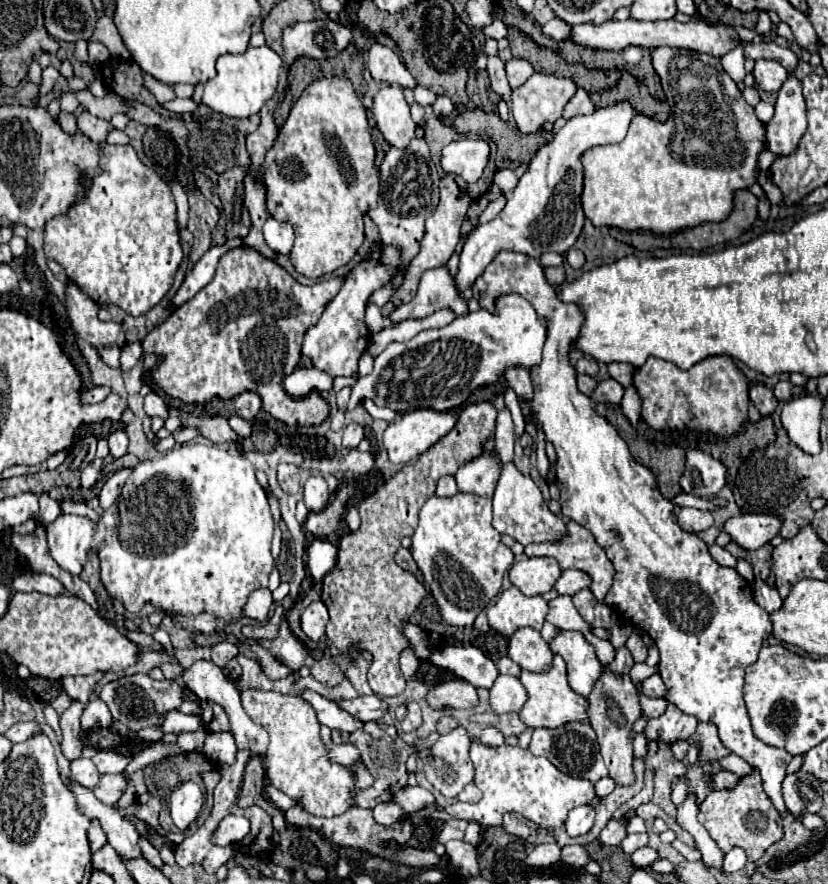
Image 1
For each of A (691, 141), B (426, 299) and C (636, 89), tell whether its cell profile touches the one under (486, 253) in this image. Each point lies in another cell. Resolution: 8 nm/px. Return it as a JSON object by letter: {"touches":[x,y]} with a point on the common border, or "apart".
{"A":{"touches":[611,143]},"B":{"touches":[455,286]},"C":{"touches":[622,101]}}

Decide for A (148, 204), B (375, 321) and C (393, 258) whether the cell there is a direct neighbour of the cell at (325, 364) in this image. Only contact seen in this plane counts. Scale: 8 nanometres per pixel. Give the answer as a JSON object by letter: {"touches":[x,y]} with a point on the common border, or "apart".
{"A":"apart","B":{"touches":[365,320]},"C":{"touches":[382,263]}}

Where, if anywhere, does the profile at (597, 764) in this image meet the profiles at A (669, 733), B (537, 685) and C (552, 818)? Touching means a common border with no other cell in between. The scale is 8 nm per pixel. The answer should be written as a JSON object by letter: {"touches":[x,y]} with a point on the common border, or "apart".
{"A":"apart","B":{"touches":[560,725]},"C":{"touches":[557,767]}}

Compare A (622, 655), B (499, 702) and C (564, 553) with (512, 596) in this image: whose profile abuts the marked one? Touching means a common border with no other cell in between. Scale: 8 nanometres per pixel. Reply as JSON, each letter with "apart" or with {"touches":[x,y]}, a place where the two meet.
{"A":"apart","B":"apart","C":"apart"}

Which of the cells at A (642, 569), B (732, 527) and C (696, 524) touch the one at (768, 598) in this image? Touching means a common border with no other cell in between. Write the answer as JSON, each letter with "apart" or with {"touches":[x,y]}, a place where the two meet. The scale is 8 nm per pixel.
{"A":{"touches":[756,601]},"B":"apart","C":"apart"}

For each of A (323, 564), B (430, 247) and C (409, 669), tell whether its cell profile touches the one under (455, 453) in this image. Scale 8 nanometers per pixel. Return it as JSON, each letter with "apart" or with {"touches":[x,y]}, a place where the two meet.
{"A":{"touches":[333,566]},"B":"apart","C":{"touches":[399,663]}}

